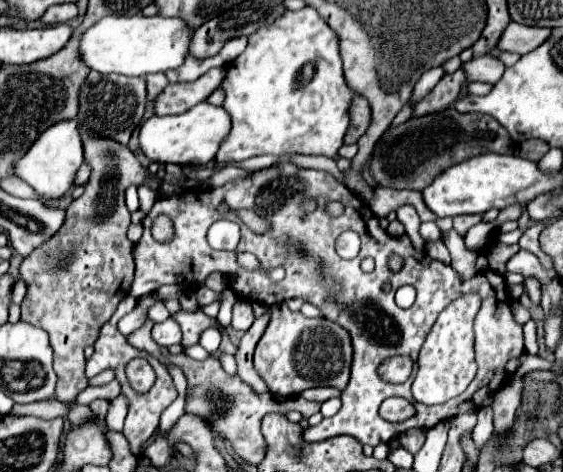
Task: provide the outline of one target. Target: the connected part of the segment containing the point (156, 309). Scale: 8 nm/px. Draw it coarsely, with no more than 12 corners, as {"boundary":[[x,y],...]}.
{"boundary":[[158,299],[148,312],[154,323],[170,317],[163,300]]}

